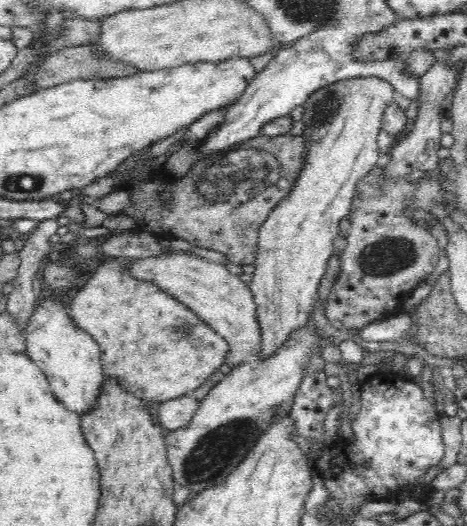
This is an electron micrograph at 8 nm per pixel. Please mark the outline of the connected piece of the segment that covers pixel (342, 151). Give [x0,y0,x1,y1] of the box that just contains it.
[248,76,397,357]

